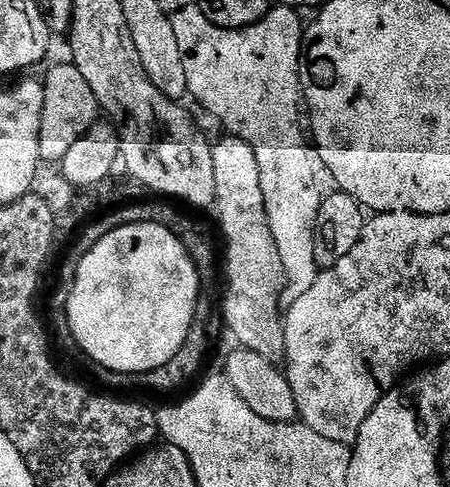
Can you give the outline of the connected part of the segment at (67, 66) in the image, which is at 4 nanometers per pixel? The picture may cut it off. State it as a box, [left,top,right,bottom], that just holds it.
[40,62,101,164]

